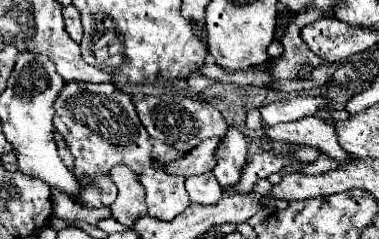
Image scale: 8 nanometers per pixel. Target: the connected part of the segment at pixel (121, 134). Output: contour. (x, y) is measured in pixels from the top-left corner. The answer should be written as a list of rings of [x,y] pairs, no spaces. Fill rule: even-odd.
[[[67,83],[55,101],[55,129],[67,139],[67,147],[75,157],[73,173],[77,181],[85,185],[79,187],[77,203],[83,207],[109,207],[117,197],[117,187],[111,179],[111,169],[115,165],[129,167],[139,175],[145,187],[145,201],[149,215],[161,221],[171,221],[189,207],[189,195],[183,187],[185,177],[169,175],[163,167],[185,153],[153,139],[141,125],[131,97],[115,91],[113,85],[93,85],[93,83]]]

